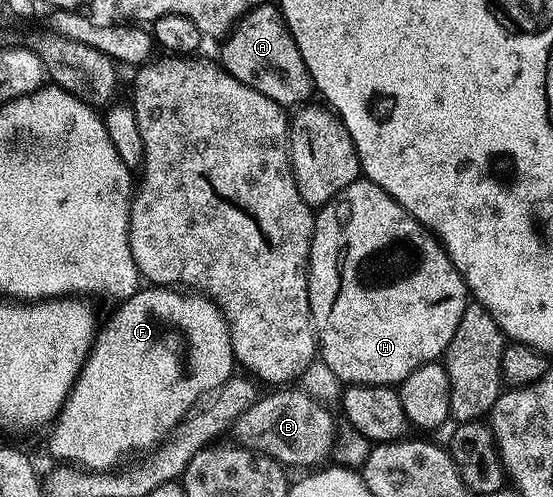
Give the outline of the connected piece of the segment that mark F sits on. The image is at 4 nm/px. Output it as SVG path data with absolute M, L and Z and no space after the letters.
M144 286L139 292L126 299L119 301L115 305L116 309L112 312L112 317L108 321L99 325L96 338L92 342L92 349L88 351L86 362L74 382L74 386L68 391L68 401L60 409L59 416L56 417L51 425L52 437L48 440L48 448L57 456L57 461L73 462L86 470L108 470L120 461L120 455L123 452L143 453L150 450L160 441L167 437L168 433L193 411L195 400L203 401L209 394L215 393L234 375L234 357L232 354L232 343L230 342L230 333L228 333L228 324L224 320L219 308L203 294L185 294L172 286Z

